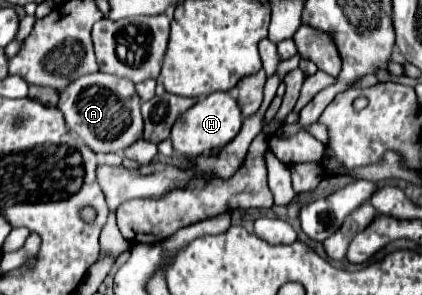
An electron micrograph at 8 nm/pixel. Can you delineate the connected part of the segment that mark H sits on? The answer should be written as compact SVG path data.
M214 92L214 94L198 100L186 114L182 114L176 120L170 140L172 140L176 152L200 156L218 146L226 146L240 132L240 126L242 126L242 112L240 112L236 98L230 96L230 92Z

